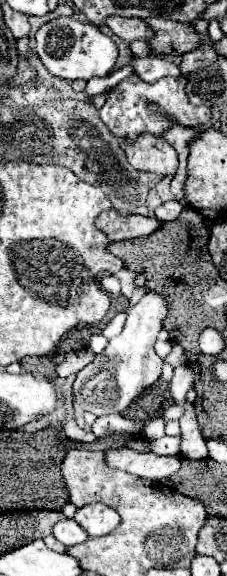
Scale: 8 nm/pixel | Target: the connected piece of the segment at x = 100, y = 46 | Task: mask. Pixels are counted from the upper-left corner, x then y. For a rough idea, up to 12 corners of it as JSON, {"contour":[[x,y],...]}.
{"contour":[[58,17],[36,53],[68,81],[106,77],[118,47],[92,23]]}

